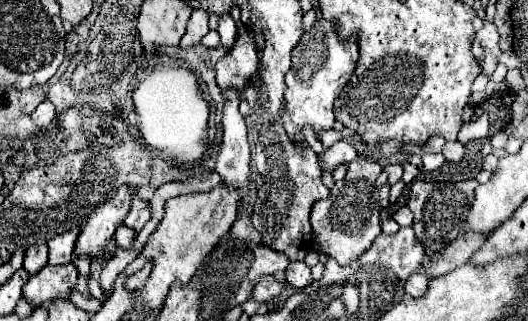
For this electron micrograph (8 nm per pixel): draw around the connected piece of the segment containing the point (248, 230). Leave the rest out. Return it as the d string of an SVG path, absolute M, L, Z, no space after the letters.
M242 205L238 207L238 215L236 215L236 221L234 221L232 229L230 229L230 235L232 235L232 237L238 237L240 241L248 241L248 239L250 239L250 241L262 245L262 235L260 235L258 229L252 225L250 215L244 211Z

